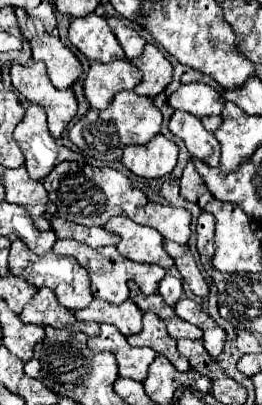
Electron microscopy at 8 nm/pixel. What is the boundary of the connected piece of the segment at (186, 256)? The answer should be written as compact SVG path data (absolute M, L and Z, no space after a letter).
M165 241L165 251L173 257L183 281L189 285L189 289L193 291L193 295L197 297L207 297L209 293L209 287L207 287L207 281L203 277L203 273L199 271L197 263L195 263L195 257L191 255L189 247L187 245L179 245L179 243L173 243L173 241Z

